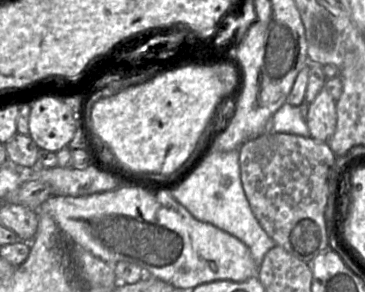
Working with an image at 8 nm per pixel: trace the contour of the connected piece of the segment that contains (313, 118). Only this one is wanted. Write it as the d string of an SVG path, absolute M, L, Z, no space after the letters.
M324 87L309 104L306 123L310 137L328 144L336 130L337 113L336 101Z

